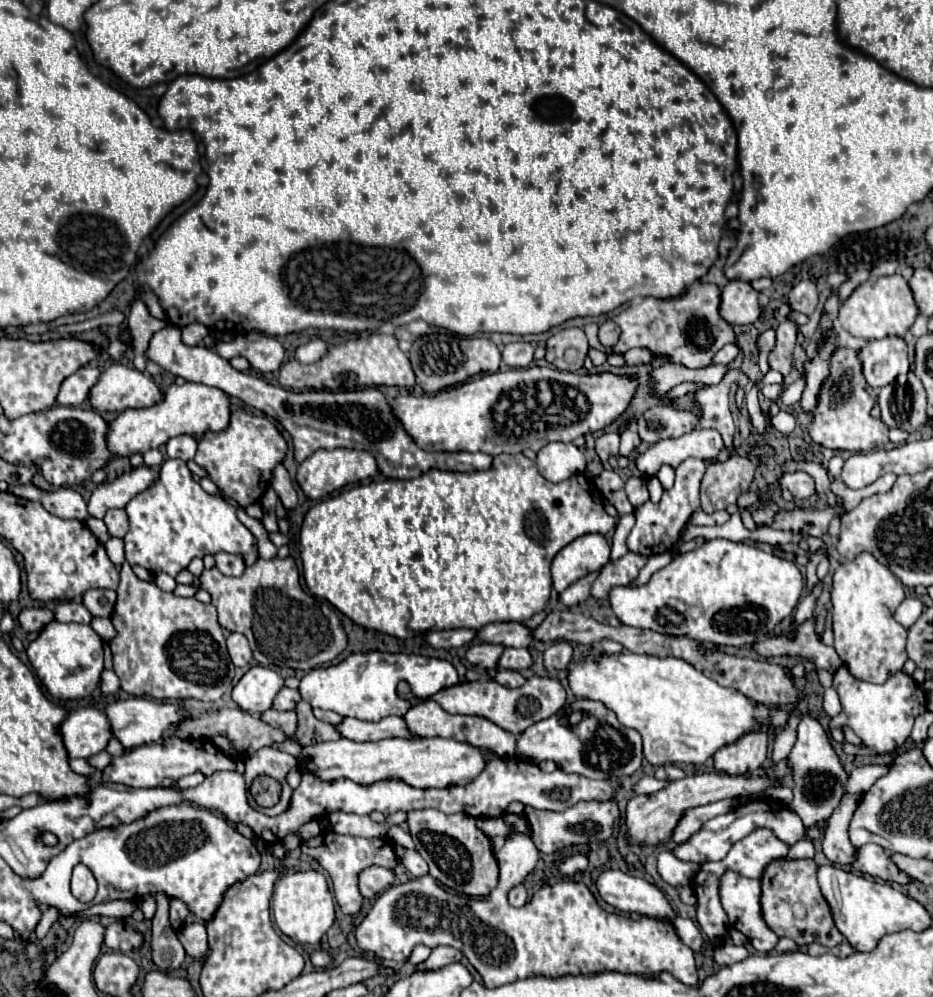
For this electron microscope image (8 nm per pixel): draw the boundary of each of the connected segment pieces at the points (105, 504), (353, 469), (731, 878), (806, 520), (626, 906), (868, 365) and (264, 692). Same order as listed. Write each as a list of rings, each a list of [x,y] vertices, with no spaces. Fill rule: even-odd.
[[[140,466],[128,474],[118,476],[114,482],[100,484],[88,500],[88,512],[93,517],[103,519],[106,514],[104,510],[124,508],[126,502],[130,498],[134,498],[134,494],[146,490],[146,486],[150,486],[150,482],[154,482],[154,478],[158,478],[156,470],[152,470],[148,466]]]
[[[336,448],[336,450],[318,450],[310,458],[306,458],[298,468],[298,484],[308,498],[324,498],[342,486],[360,482],[364,478],[372,478],[378,474],[378,464],[372,452],[366,450],[350,450],[350,448]]]
[[[726,872],[722,876],[722,906],[732,928],[740,930],[758,952],[770,952],[778,936],[762,922],[760,910],[760,880],[742,878]]]
[[[830,506],[822,510],[778,510],[774,514],[774,520],[770,528],[774,530],[796,530],[810,536],[822,538],[828,532],[828,524],[834,516],[834,512],[842,514],[842,508],[832,510]]]
[[[606,870],[596,880],[596,886],[600,896],[620,912],[670,922],[676,918],[666,894],[644,878],[624,874],[622,870]]]
[[[886,336],[880,340],[870,340],[858,350],[862,362],[862,374],[870,388],[882,388],[896,380],[898,374],[910,370],[906,342],[898,336]]]
[[[252,666],[232,690],[232,700],[248,714],[262,714],[270,708],[274,694],[284,686],[280,674],[264,666]]]

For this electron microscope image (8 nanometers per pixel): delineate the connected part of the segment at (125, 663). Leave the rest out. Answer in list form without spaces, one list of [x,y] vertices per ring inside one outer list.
[[[128,562],[120,568],[120,584],[116,594],[118,598],[110,616],[116,636],[110,640],[110,650],[114,656],[114,672],[118,674],[124,692],[132,696],[150,696],[156,700],[196,698],[204,702],[216,702],[224,696],[224,692],[232,686],[234,664],[230,662],[226,638],[212,604],[202,604],[196,598],[178,598],[172,592],[164,592],[154,582],[140,580]]]

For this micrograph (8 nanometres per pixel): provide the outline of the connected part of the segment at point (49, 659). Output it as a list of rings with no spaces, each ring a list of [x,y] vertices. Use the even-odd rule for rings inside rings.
[[[52,620],[40,630],[38,638],[28,644],[26,654],[42,686],[52,698],[82,700],[88,698],[100,684],[100,674],[104,670],[102,640],[88,624],[62,624],[58,620]]]

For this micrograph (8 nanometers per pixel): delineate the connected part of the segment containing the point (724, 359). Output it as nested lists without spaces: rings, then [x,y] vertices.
[[[727,344],[720,349],[713,358],[713,363],[716,364],[727,364],[731,360],[735,359],[739,353],[739,347],[737,344]]]

